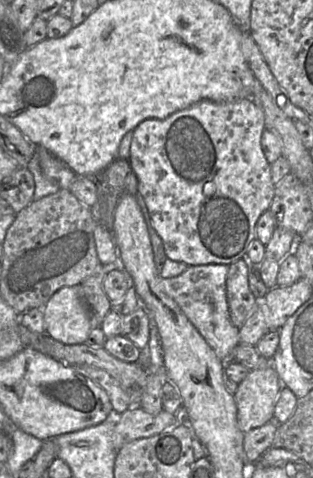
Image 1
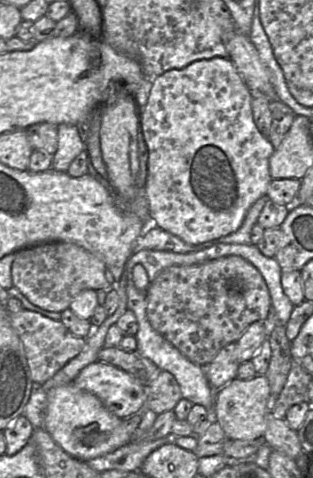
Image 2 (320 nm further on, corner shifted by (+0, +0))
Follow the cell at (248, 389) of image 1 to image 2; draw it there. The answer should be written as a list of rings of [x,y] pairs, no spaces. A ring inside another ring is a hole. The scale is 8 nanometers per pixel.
[[[256,375],[248,380],[237,377],[215,392],[215,421],[230,440],[263,440],[268,421],[272,394],[265,375]]]

